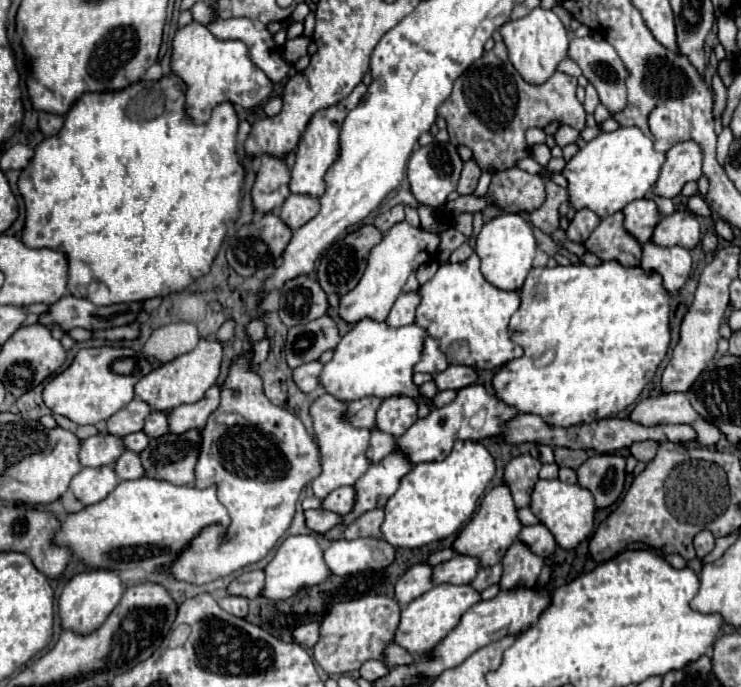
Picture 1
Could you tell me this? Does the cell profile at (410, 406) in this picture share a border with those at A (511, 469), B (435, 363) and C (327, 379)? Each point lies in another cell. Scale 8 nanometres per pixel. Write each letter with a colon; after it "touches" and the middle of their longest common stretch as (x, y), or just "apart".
A: apart
B: apart
C: touches (401, 395)

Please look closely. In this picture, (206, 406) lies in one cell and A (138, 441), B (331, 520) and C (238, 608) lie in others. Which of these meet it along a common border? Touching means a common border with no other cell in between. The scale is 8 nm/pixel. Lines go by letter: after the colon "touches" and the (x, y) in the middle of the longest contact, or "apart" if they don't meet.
A: apart
B: apart
C: apart

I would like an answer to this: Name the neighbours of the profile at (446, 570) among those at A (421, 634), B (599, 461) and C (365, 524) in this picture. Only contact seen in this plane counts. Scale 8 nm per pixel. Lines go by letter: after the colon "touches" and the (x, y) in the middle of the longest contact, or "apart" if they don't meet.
A: touches (451, 583)
B: apart
C: apart

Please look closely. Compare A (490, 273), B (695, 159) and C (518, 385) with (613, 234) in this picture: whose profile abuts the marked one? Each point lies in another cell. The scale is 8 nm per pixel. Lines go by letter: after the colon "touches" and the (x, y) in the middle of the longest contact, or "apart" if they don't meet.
A: apart
B: apart
C: touches (620, 264)

